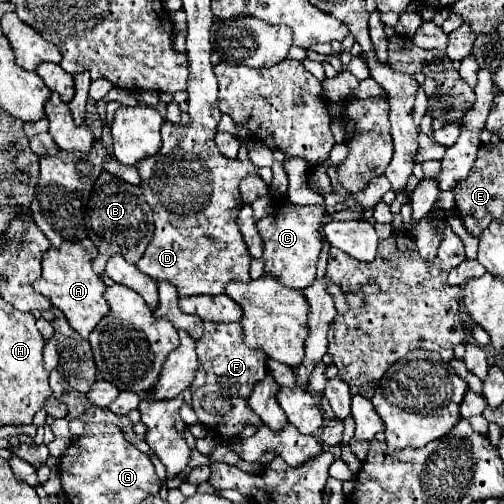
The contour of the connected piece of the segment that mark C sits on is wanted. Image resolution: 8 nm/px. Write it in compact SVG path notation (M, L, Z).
M274 197L272 211L258 219L258 233L264 241L264 271L270 275L276 275L286 287L292 289L306 289L316 279L316 263L320 255L320 237L316 229L320 227L324 219L324 207L322 205L296 205L286 199Z

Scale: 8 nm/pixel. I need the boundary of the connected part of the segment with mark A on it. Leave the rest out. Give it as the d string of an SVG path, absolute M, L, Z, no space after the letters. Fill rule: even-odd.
M90 239L78 243L64 243L64 247L50 247L42 257L42 277L36 281L34 289L46 295L54 309L62 311L68 323L86 339L98 321L108 313L110 305L104 299L104 281L92 271L92 259L98 255L96 245Z

